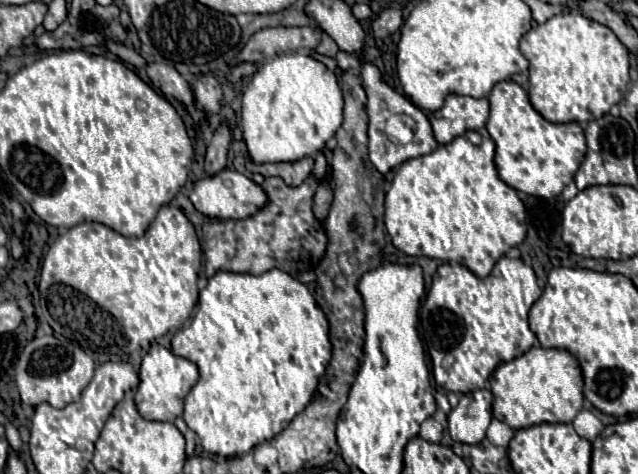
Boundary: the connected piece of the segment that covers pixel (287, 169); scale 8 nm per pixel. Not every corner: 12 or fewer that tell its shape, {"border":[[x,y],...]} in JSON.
{"border":[[246,159],[250,173],[278,175],[286,185],[298,187],[312,173],[314,159],[298,163],[254,165]]}

